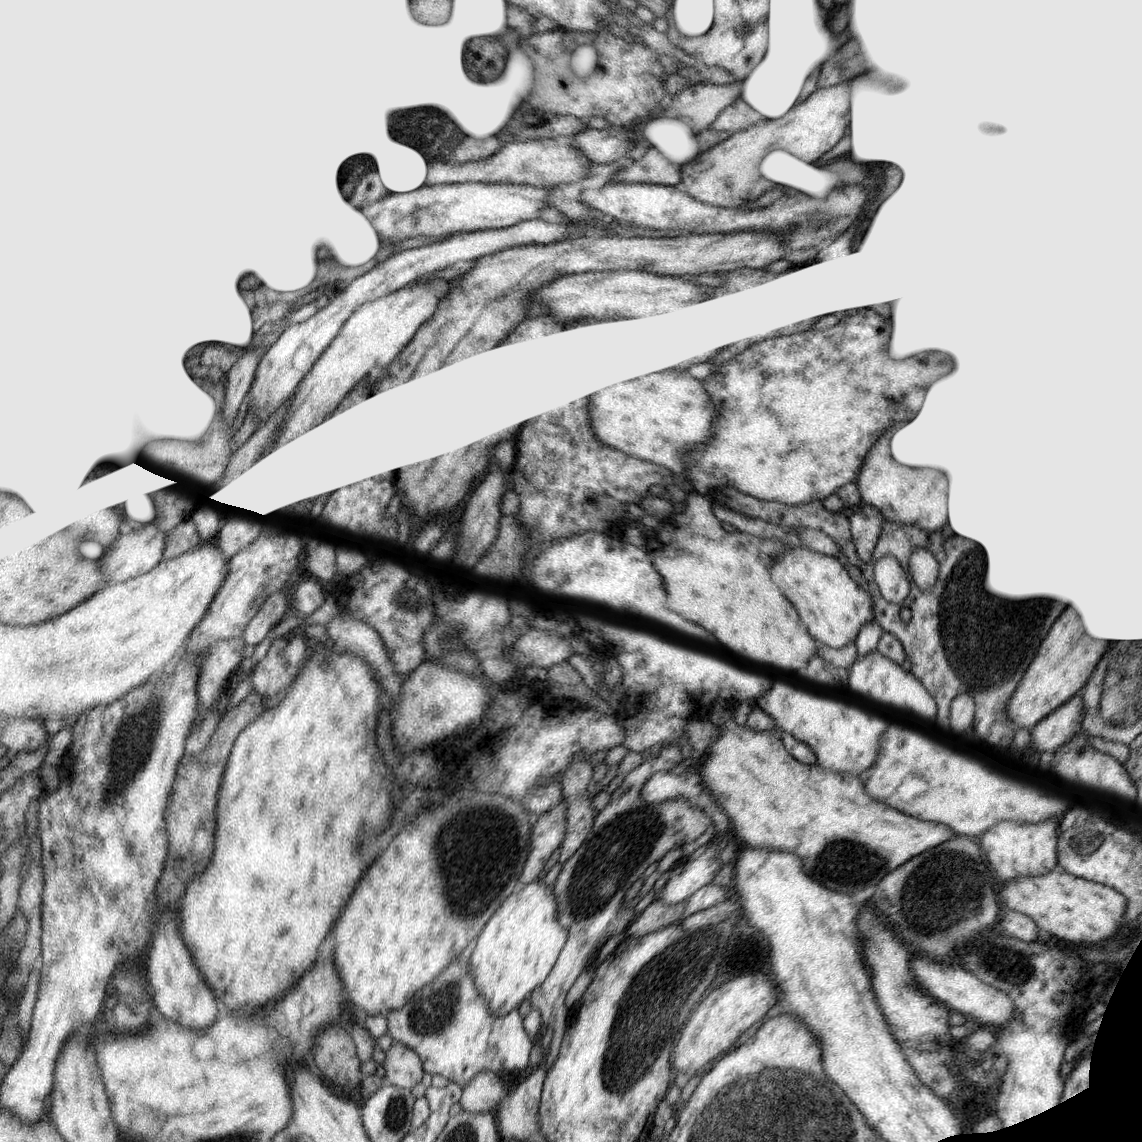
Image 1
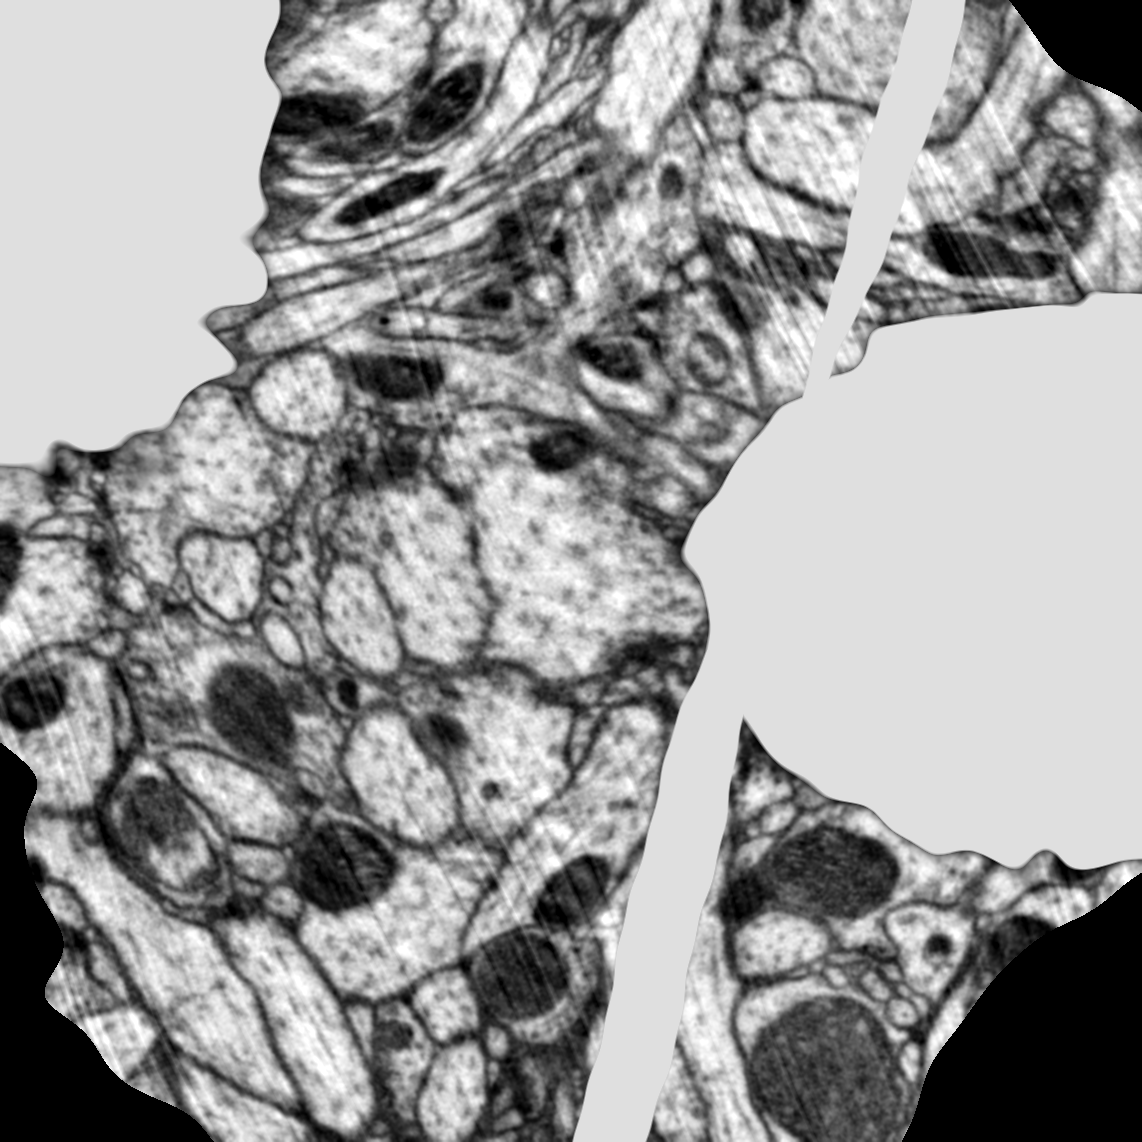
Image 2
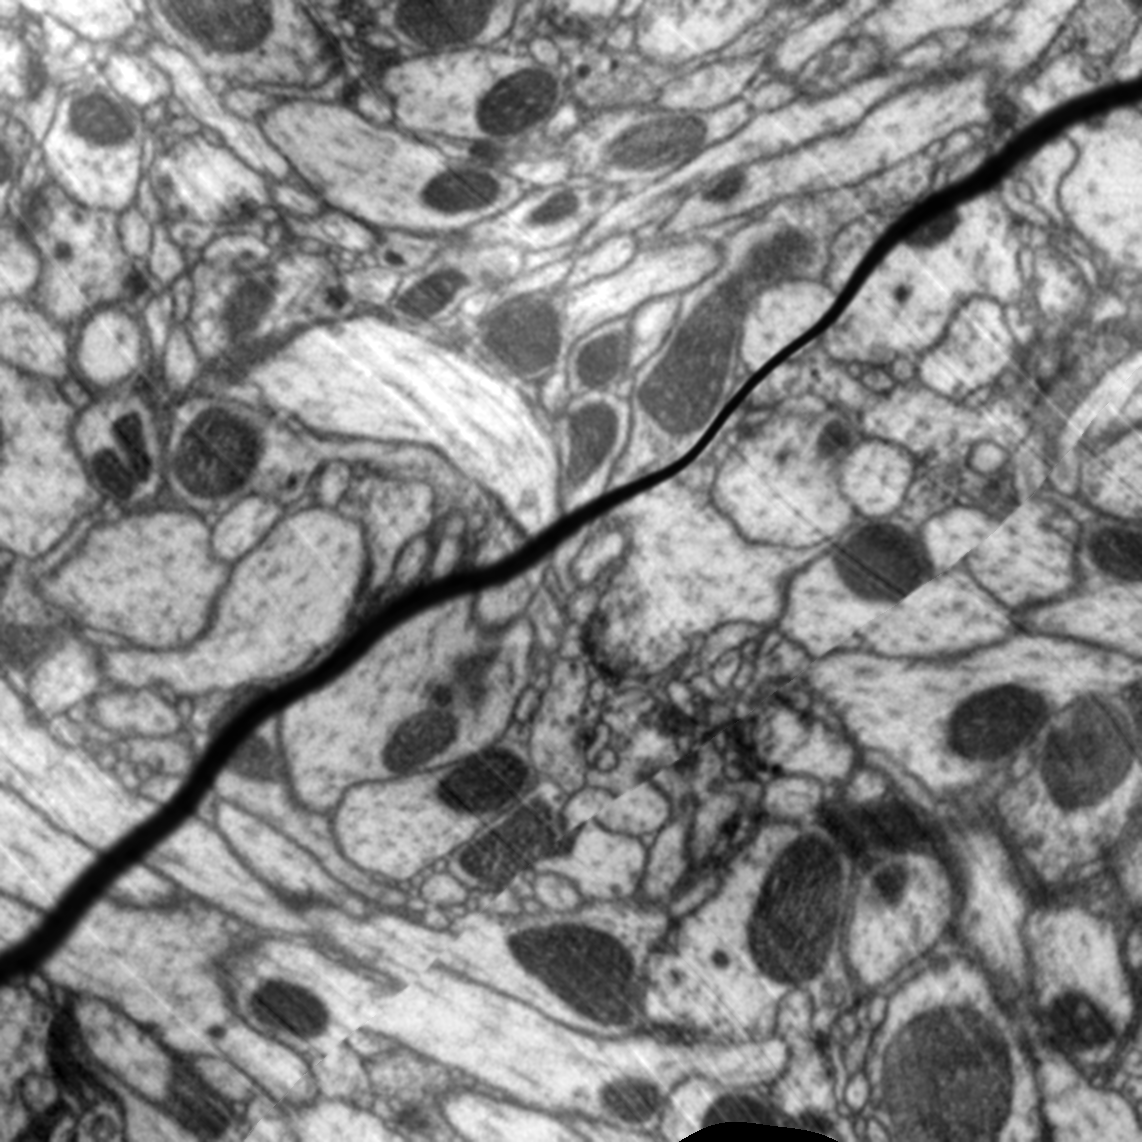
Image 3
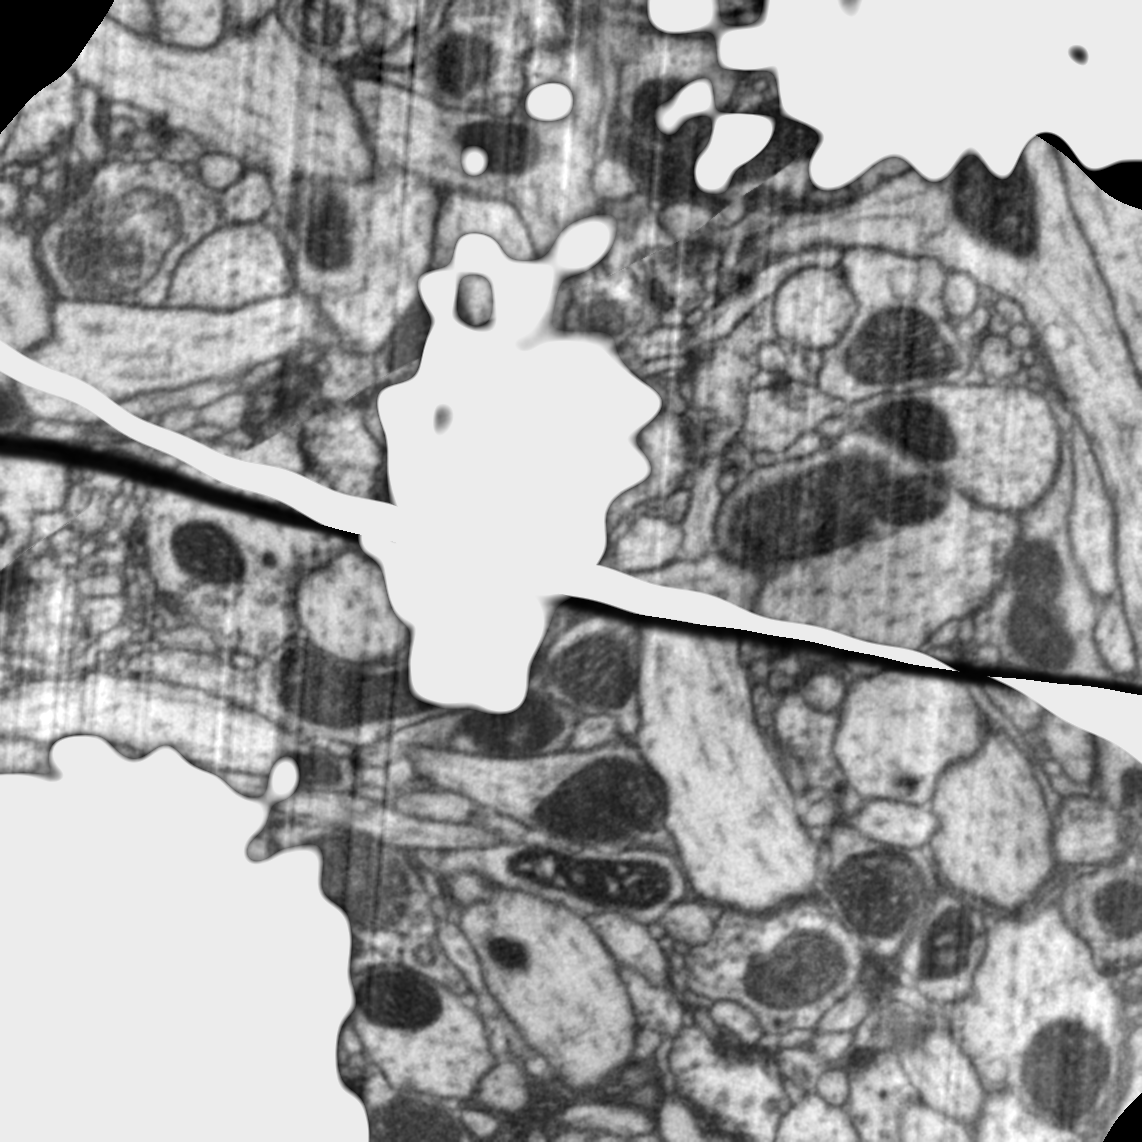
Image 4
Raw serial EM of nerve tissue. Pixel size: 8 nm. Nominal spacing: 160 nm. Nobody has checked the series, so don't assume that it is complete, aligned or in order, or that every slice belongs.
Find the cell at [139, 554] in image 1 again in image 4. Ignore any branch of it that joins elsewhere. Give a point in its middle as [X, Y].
[887, 821]

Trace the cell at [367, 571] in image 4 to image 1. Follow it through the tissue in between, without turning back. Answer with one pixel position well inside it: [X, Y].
[646, 417]

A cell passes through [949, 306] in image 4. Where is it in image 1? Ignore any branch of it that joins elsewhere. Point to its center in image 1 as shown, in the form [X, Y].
[521, 1113]

